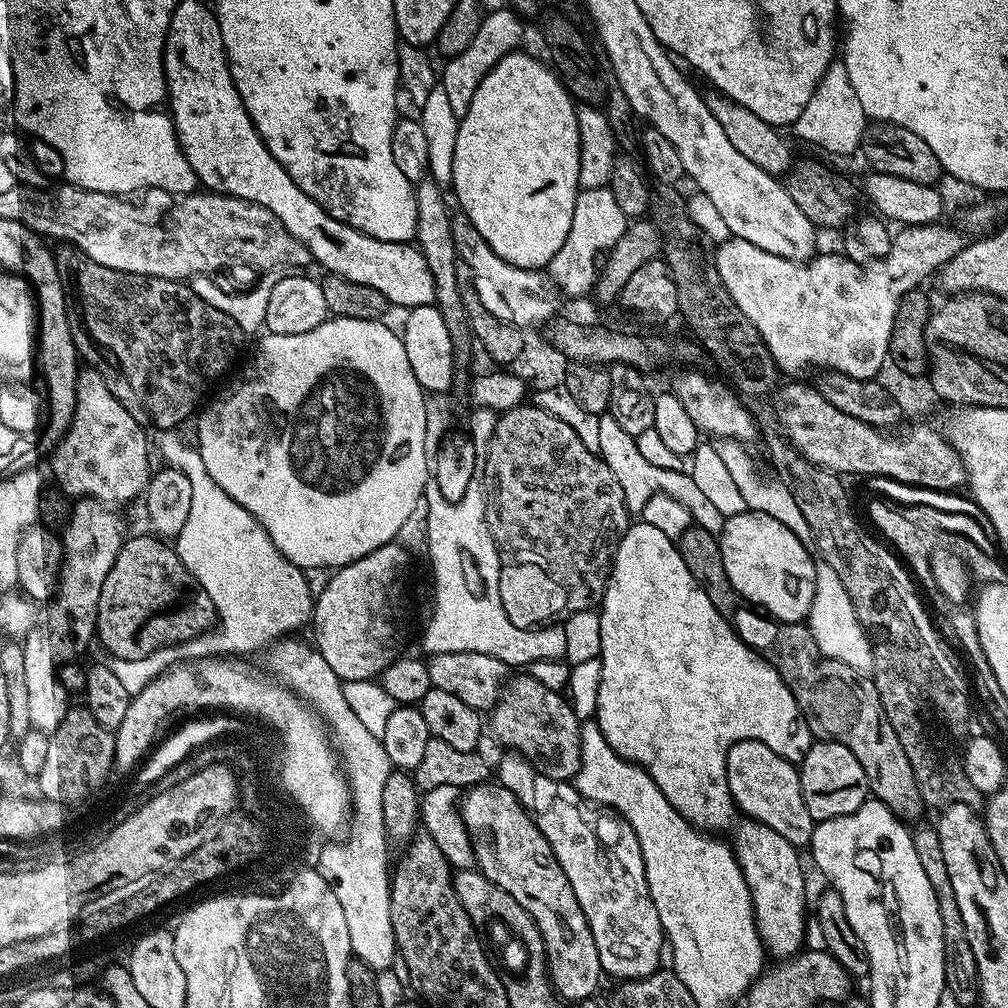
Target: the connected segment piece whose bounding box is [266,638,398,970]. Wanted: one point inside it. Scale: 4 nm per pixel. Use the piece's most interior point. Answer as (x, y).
(357, 871)

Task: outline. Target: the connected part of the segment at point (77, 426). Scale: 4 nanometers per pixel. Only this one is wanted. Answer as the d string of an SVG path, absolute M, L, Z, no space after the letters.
M87 366L81 367L76 373L72 424L50 456L55 487L69 498L99 500L105 506L124 504L136 495L137 499L147 489L150 475L148 436L149 433L130 418L130 410L110 394L110 386L106 386L102 374Z

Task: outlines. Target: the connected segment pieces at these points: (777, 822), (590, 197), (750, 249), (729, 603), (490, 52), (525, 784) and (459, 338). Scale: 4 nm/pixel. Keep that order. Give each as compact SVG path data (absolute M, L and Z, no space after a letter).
M740 740L726 754L726 782L730 786L732 801L747 819L757 820L782 834L786 842L808 846L812 842L814 821L802 798L802 786L797 765L782 758L757 740Z
M611 187L586 189L576 193L574 222L570 222L570 234L566 234L566 242L562 242L558 254L554 254L546 269L547 275L552 277L552 283L565 297L584 296L587 292L589 295L595 289L602 257L612 251L629 223L629 217L622 214Z
M943 223L934 224L914 224L904 226L899 229L892 237L892 249L886 253L880 260L867 266L848 259L843 254L837 256L823 256L818 254L807 262L799 262L797 260L787 260L786 258L778 258L776 254L770 254L766 250L758 250L758 246L754 246L745 240L735 238L727 238L720 244L720 249L715 249L714 259L716 269L722 278L722 286L726 286L726 290L730 294L730 298L734 298L734 306L738 306L738 310L742 310L742 314L746 314L746 318L750 318L750 322L754 322L754 330L758 330L758 334L762 338L762 342L772 355L772 360L781 373L784 372L800 372L803 368L824 368L820 370L831 370L833 373L841 376L849 376L851 380L874 380L881 374L880 367L883 366L884 360L889 359L888 347L890 346L890 338L894 330L894 322L896 321L896 311L898 306L903 302L905 294L913 290L919 289L920 284L927 278L931 272L939 273L944 265L950 262L950 258L954 258L963 250L966 243L966 236L959 227L943 228Z
M691 526L681 534L678 547L682 562L686 562L690 574L694 574L694 578L706 590L706 598L710 598L716 609L730 618L732 627L759 650L764 659L772 663L774 670L778 670L782 682L786 682L794 694L813 737L816 740L833 740L849 748L854 758L862 762L862 770L866 770L871 795L881 800L901 820L912 822L915 816L926 812L920 783L914 778L910 758L906 758L906 750L902 742L898 742L898 734L894 734L890 718L886 718L882 710L882 698L878 698L875 680L863 680L851 668L851 663L822 654L807 623L782 624L747 603L738 603L734 586L730 586L722 566L720 541L713 533L699 526Z
M508 6L487 13L484 21L478 26L478 34L474 34L474 42L470 42L470 46L466 46L462 54L451 57L445 63L448 65L444 68L442 86L456 116L464 116L466 110L470 110L470 98L474 98L474 92L478 90L482 78L486 78L486 74L490 74L490 70L494 70L494 66L502 62L502 58L521 47L520 35L523 34L524 28L519 19L521 20L521 17Z
M504 755L508 756L500 760L498 782L509 788L527 812L531 812L532 821L550 842L554 856L558 858L558 866L562 866L566 878L570 878L570 886L574 886L574 896L582 906L582 914L586 914L590 934L594 934L594 946L598 946L601 969L607 975L609 972L610 975L617 976L620 982L645 980L661 971L660 947L663 949L666 944L664 931L658 918L658 910L650 898L642 850L632 827L611 811L585 800L583 794L576 789L575 783L557 780L555 776L545 774L525 756Z
M425 178L415 185L415 205L418 209L418 226L415 241L417 247L426 258L430 272L434 275L436 307L446 321L454 344L463 346L470 340L470 329L467 323L465 307L462 306L461 294L458 290L456 247L453 244L451 213L448 212L441 185L430 178Z

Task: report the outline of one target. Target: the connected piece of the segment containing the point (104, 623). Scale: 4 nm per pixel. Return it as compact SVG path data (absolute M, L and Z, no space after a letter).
M129 535L125 539L118 550L118 558L114 558L114 566L110 566L110 574L106 574L106 582L102 582L102 594L98 598L96 636L104 643L109 657L118 660L146 658L152 652L164 650L167 644L179 645L181 641L194 640L209 631L214 620L210 594L192 579L175 547L155 535L147 535Z

